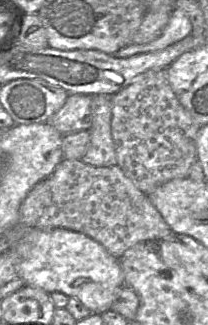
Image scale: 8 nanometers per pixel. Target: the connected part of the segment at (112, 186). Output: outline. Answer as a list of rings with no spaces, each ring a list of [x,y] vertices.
[[[63,159],[47,178],[51,179],[52,203],[45,208],[35,228],[40,230],[64,228],[82,233],[100,243],[118,259],[134,245],[164,239],[172,232],[149,197],[124,174],[118,165],[96,167],[78,159]]]

